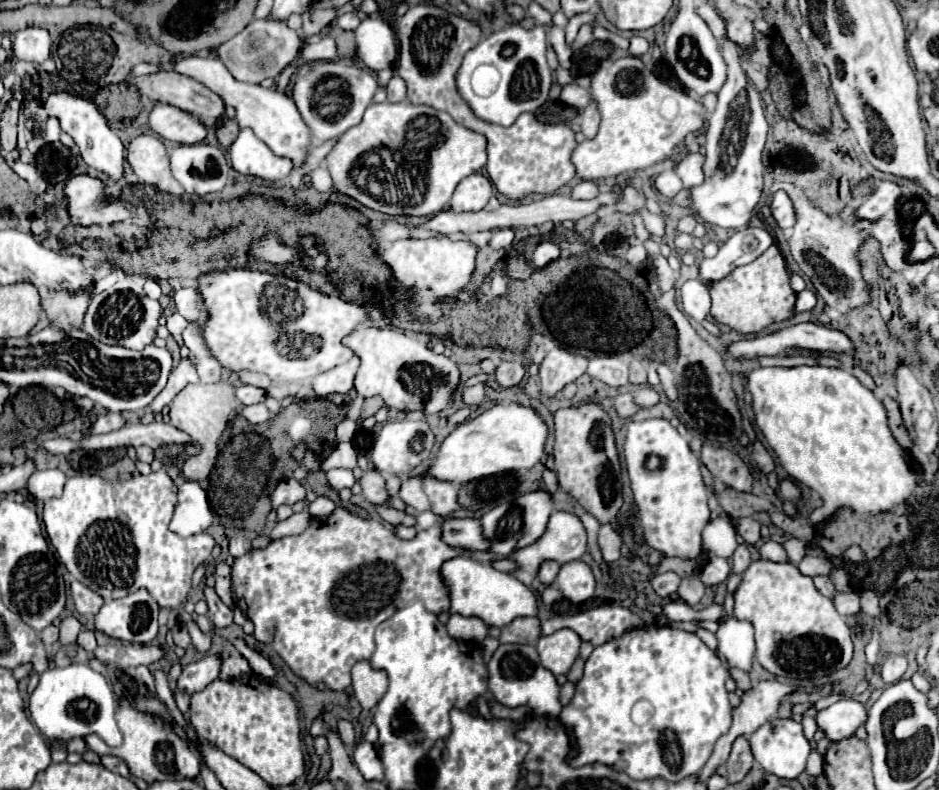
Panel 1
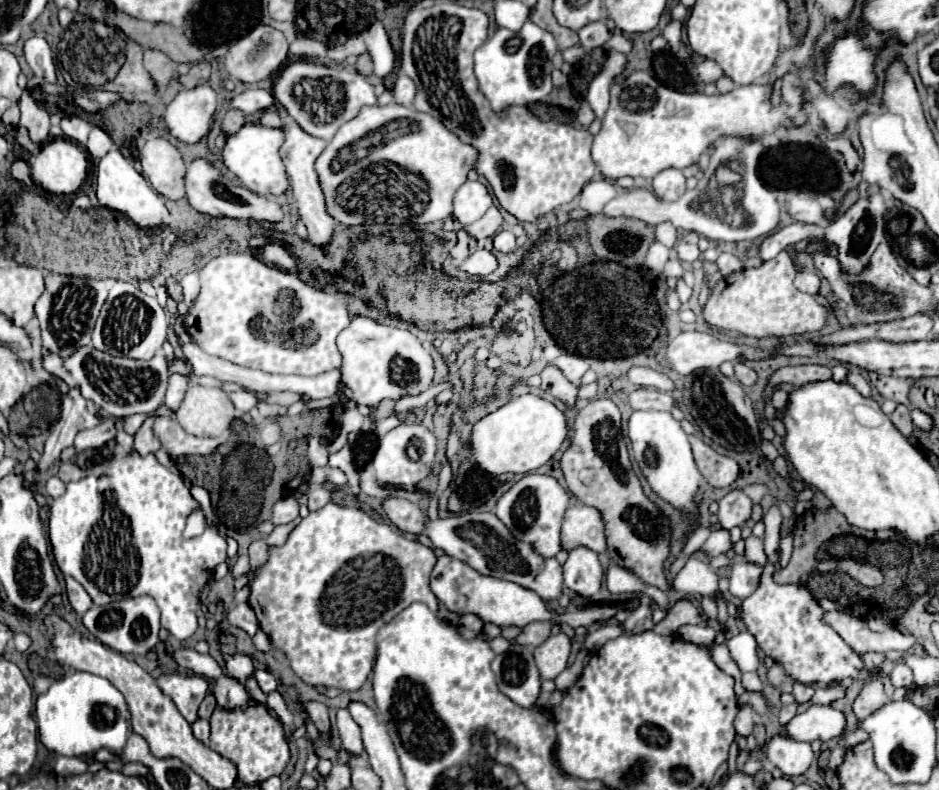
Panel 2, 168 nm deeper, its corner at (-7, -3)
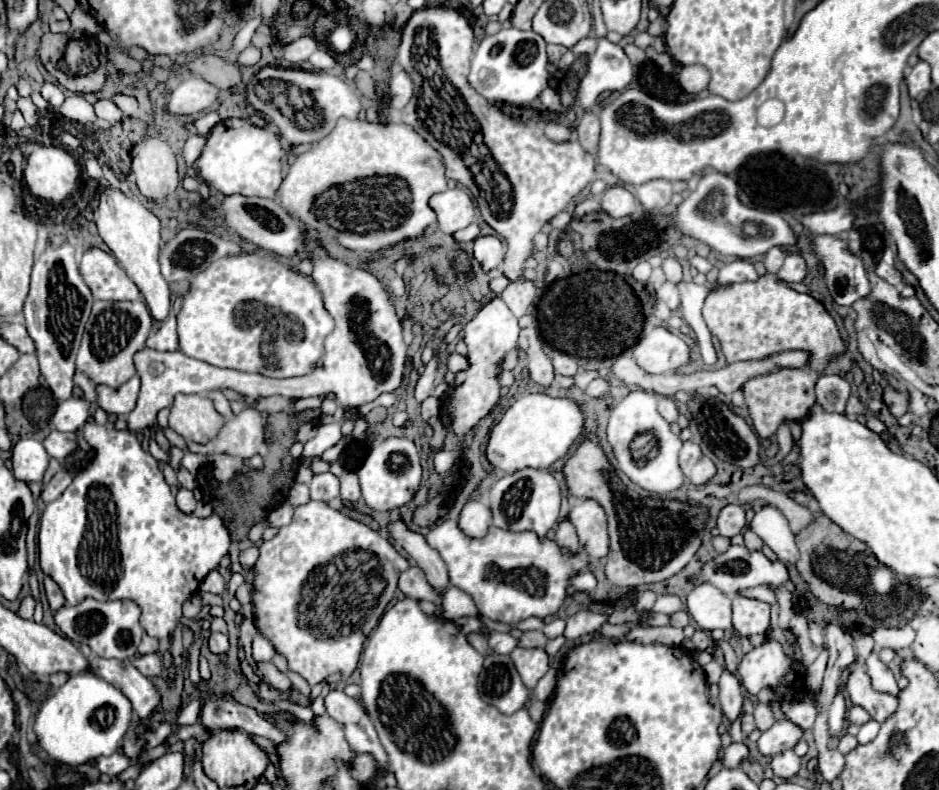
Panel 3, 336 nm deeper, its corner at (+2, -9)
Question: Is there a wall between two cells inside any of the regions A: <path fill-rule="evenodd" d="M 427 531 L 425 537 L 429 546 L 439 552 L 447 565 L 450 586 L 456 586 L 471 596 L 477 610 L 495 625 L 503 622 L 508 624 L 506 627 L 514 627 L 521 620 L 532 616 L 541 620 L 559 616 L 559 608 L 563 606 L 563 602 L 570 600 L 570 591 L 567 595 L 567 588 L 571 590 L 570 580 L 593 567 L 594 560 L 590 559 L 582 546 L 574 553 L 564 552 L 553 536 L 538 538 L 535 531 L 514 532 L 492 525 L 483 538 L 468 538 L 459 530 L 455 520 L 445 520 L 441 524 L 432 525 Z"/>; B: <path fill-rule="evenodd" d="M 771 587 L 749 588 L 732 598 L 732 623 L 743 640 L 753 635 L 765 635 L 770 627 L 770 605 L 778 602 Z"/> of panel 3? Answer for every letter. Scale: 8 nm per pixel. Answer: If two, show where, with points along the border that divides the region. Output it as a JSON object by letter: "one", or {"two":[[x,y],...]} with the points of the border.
{"A":"one","B":{"two":[[740,594],[759,601],[765,601],[769,605]]}}

